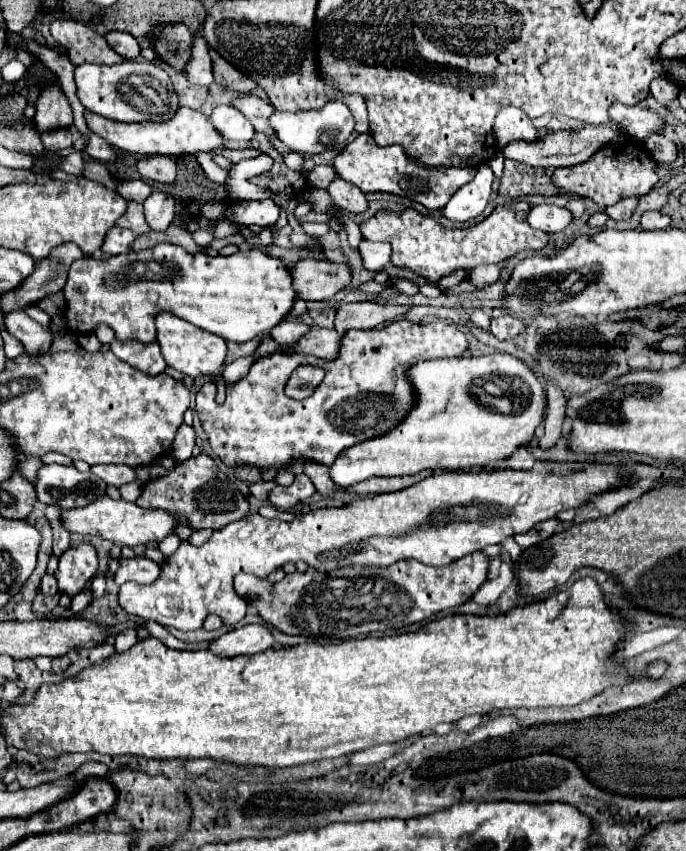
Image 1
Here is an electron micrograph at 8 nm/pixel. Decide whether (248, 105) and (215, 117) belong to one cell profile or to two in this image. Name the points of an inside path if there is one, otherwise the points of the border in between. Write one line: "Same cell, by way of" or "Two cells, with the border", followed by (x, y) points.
Two cells, with the border (231, 105), (234, 108), (236, 108), (237, 111), (240, 111), (252, 123), (255, 133)

